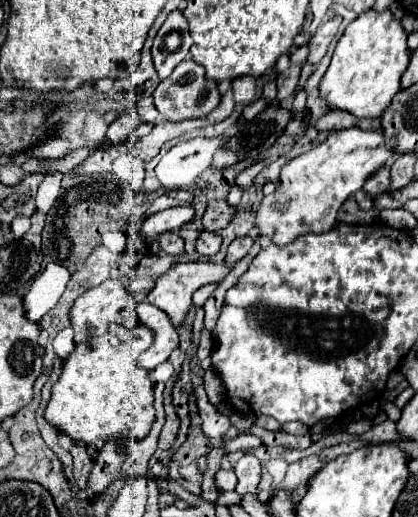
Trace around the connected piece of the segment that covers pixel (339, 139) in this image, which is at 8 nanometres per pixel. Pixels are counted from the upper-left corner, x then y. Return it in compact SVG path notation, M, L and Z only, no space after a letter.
M349 127L333 131L323 143L291 159L281 169L281 187L267 195L257 211L257 235L263 235L277 245L285 245L297 235L331 231L337 223L337 211L343 201L397 157L401 157L401 153L395 151L395 137L385 139L381 129L373 131Z

